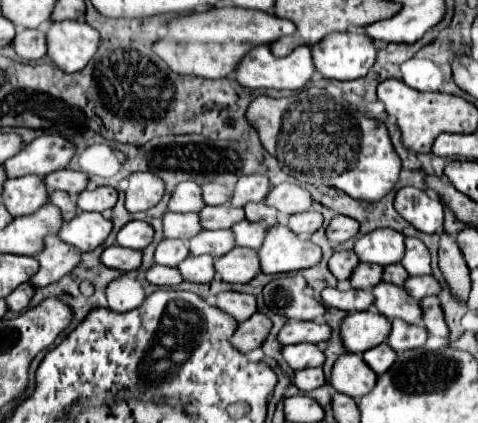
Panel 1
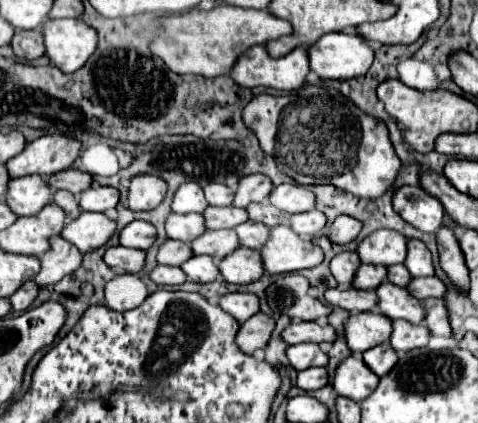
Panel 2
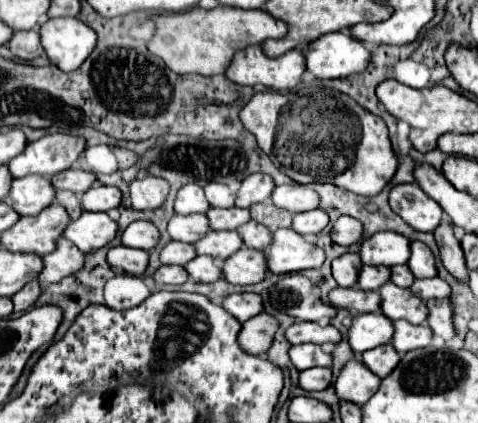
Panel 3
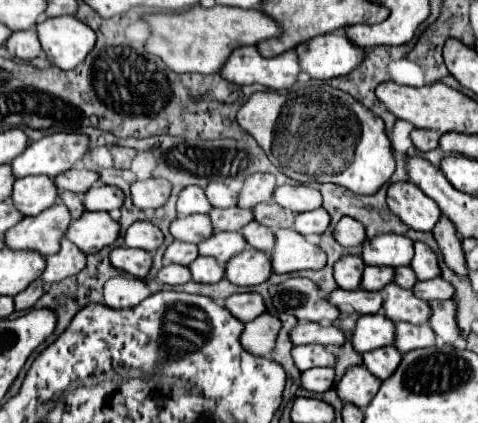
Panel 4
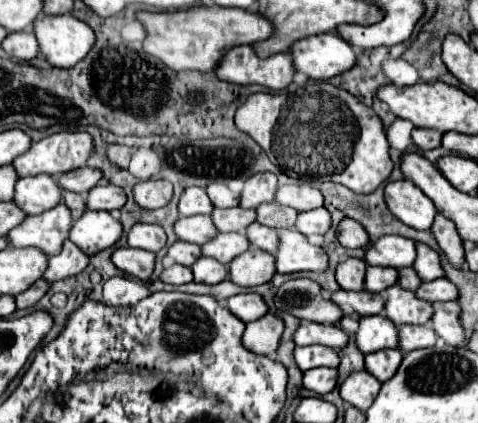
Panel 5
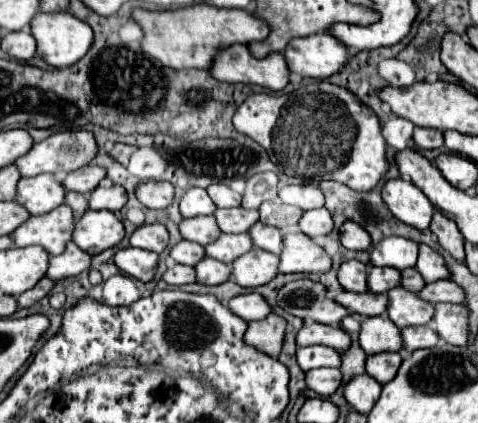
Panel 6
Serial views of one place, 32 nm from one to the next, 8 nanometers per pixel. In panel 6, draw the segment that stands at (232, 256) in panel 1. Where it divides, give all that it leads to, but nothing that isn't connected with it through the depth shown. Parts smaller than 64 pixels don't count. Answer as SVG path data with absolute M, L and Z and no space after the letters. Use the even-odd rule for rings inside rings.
M252 248L232 262L232 278L244 288L268 284L278 274L278 256L264 252L262 248Z

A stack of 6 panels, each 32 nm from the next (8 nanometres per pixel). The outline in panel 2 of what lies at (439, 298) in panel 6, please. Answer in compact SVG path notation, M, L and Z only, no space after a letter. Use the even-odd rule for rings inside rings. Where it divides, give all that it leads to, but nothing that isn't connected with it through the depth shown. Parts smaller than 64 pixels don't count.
M432 276L432 278L412 278L412 282L408 284L408 292L412 296L416 296L418 300L426 300L426 298L442 298L446 294L446 284Z

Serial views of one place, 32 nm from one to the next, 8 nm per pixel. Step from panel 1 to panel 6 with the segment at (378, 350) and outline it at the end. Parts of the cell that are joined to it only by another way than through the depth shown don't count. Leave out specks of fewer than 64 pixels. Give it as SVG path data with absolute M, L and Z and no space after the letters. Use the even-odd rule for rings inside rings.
M382 352L382 354L374 354L366 360L366 372L378 382L378 384L388 384L398 368L400 368L400 354L396 352Z

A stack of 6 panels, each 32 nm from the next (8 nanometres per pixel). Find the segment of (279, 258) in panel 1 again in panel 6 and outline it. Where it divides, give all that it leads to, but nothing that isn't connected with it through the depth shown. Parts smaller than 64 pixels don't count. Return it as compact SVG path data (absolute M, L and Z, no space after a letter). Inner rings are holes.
M284 234L284 248L280 254L280 272L328 272L332 258L314 244L306 234Z

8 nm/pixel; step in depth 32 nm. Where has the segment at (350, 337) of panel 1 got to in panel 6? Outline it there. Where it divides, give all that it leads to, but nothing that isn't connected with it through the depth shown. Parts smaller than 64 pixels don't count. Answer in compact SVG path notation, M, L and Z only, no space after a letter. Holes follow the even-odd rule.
M374 316L362 322L360 330L360 346L368 356L380 352L400 352L402 350L402 336L396 324L388 320L388 316Z

